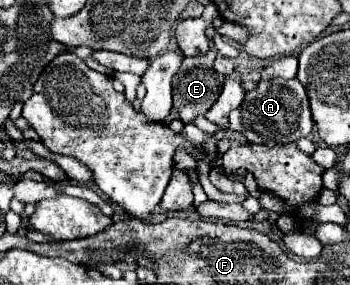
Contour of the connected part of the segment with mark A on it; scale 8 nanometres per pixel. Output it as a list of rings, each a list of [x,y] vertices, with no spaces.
[[[274,78],[274,80],[260,80],[258,88],[246,94],[244,102],[236,110],[232,110],[230,124],[226,130],[244,134],[248,142],[256,142],[256,144],[264,142],[266,146],[278,146],[310,136],[312,126],[314,122],[312,122],[310,104],[304,86],[296,78],[294,80]]]

